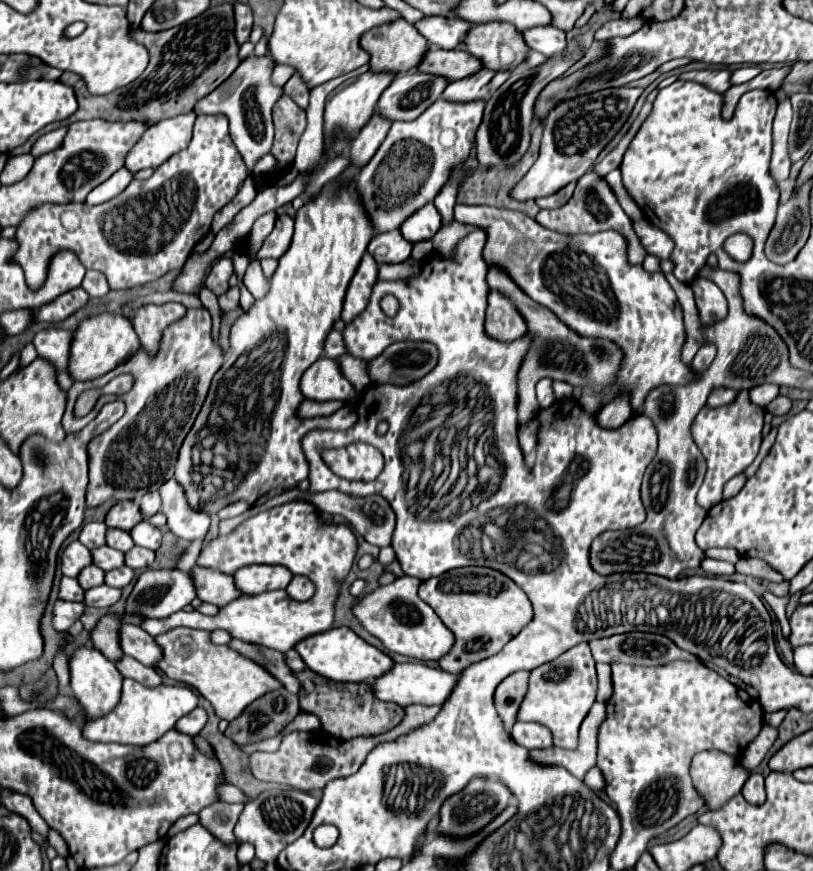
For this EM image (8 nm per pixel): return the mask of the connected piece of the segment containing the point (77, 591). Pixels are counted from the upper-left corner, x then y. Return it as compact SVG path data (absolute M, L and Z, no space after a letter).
M62 576L58 598L60 598L60 600L70 600L70 602L84 602L84 590L82 590L80 584L76 582L76 578L66 578L66 576Z

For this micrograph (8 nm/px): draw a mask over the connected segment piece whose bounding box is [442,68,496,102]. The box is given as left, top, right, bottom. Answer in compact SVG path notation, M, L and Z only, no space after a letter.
M482 68L482 72L478 72L478 76L470 76L470 80L456 80L454 84L450 84L442 98L452 100L452 102L470 102L470 100L488 100L490 98L490 90L488 90L488 82L492 80L496 72L490 72L488 68Z

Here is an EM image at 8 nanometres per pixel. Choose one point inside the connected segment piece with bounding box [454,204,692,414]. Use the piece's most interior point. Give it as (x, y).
(585, 279)

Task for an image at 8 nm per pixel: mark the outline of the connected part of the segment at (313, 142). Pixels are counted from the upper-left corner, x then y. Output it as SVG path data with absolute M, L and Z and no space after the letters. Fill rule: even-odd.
M334 78L326 84L310 90L309 105L306 110L308 126L306 126L304 134L300 136L300 144L298 144L298 152L296 152L296 160L294 160L294 168L300 172L304 172L306 168L314 168L314 164L318 166L318 160L322 160L324 102L326 102L328 94L342 82L344 82L344 78Z

